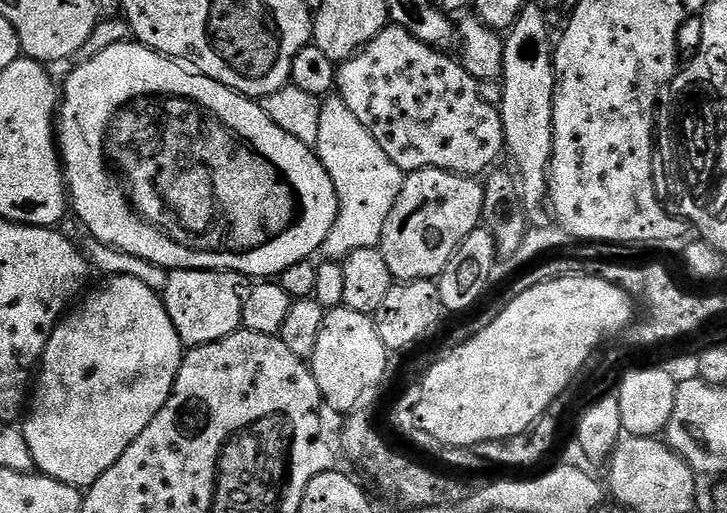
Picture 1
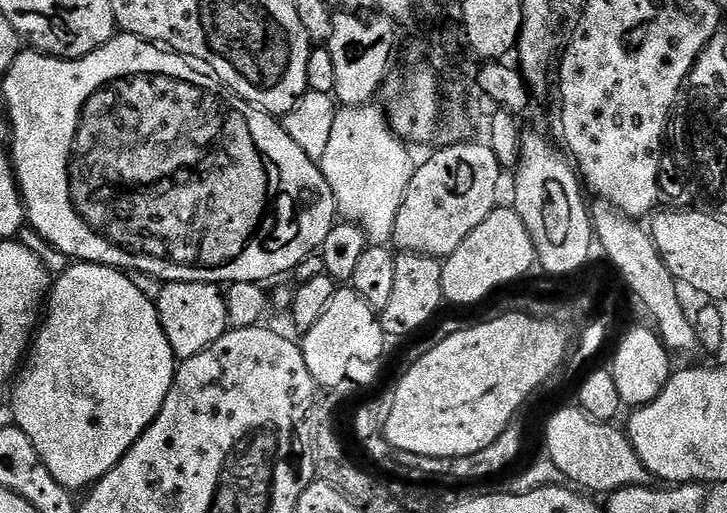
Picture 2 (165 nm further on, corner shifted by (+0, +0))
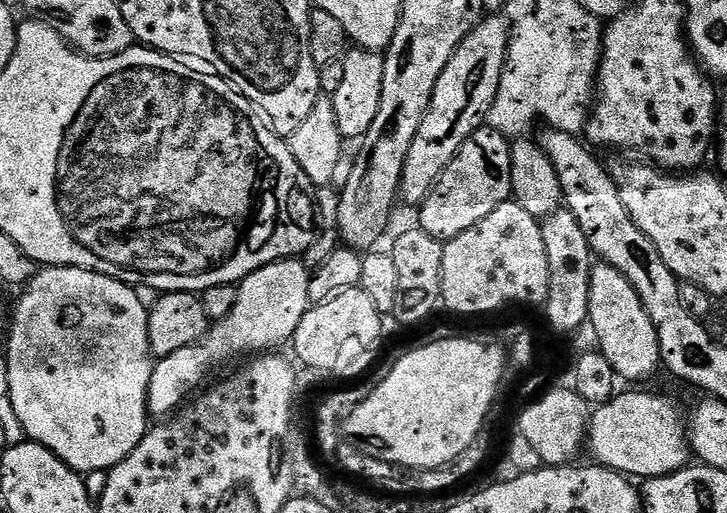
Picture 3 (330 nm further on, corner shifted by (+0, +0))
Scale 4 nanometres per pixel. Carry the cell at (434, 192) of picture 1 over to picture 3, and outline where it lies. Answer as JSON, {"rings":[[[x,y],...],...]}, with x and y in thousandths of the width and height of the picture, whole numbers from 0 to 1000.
{"rings":[[[663,246],[630,292],[630,300],[608,331],[594,374],[576,400],[576,442],[597,464],[612,472],[624,466],[635,448],[646,448],[669,417],[685,409],[685,402],[700,396],[703,370],[703,288],[700,267],[685,253]]]}

